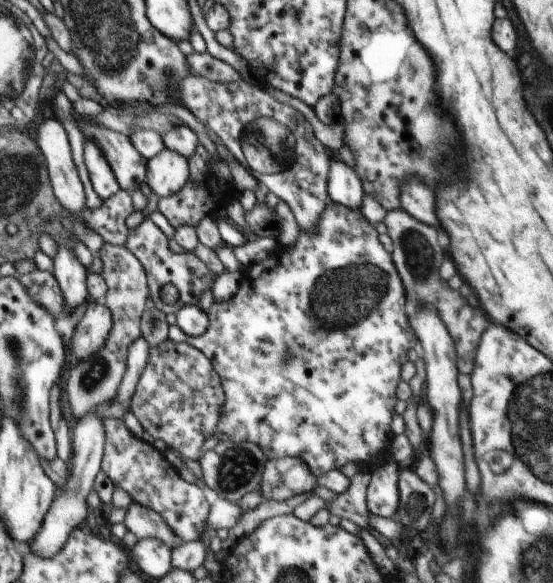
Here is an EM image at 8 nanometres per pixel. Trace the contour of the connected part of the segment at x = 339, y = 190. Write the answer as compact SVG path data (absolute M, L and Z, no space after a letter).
M331 158L328 187L330 201L344 207L360 210L365 196L362 182L353 168Z

